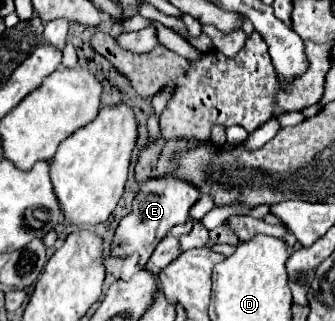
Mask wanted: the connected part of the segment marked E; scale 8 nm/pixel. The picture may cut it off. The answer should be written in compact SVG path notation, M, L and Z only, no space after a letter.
M154 178L140 182L140 192L134 198L132 212L120 220L116 228L116 240L128 244L134 252L140 252L140 266L146 264L150 254L154 252L156 244L168 234L168 230L176 224L184 224L190 220L190 208L200 198L200 188L192 182L182 182L182 178Z

